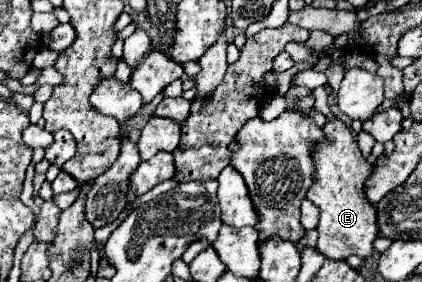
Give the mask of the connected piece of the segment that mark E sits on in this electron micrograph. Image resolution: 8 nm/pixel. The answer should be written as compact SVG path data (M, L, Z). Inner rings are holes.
M327 121L323 131L327 139L331 139L331 143L321 143L317 147L315 183L307 193L307 199L311 199L321 209L317 225L317 251L323 253L327 259L347 259L349 255L369 257L373 253L373 241L379 235L377 209L369 203L363 189L369 173L373 171L373 165L363 159L357 141L351 135L351 129L343 121Z

